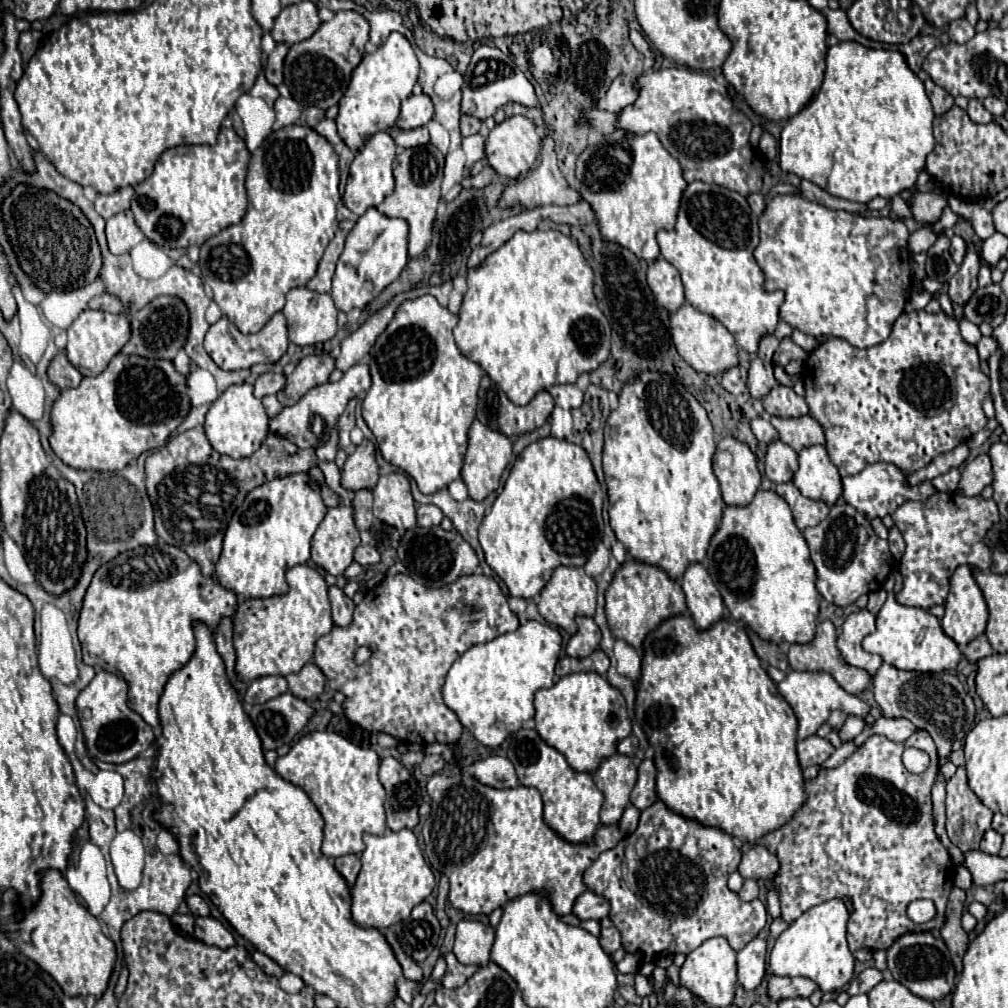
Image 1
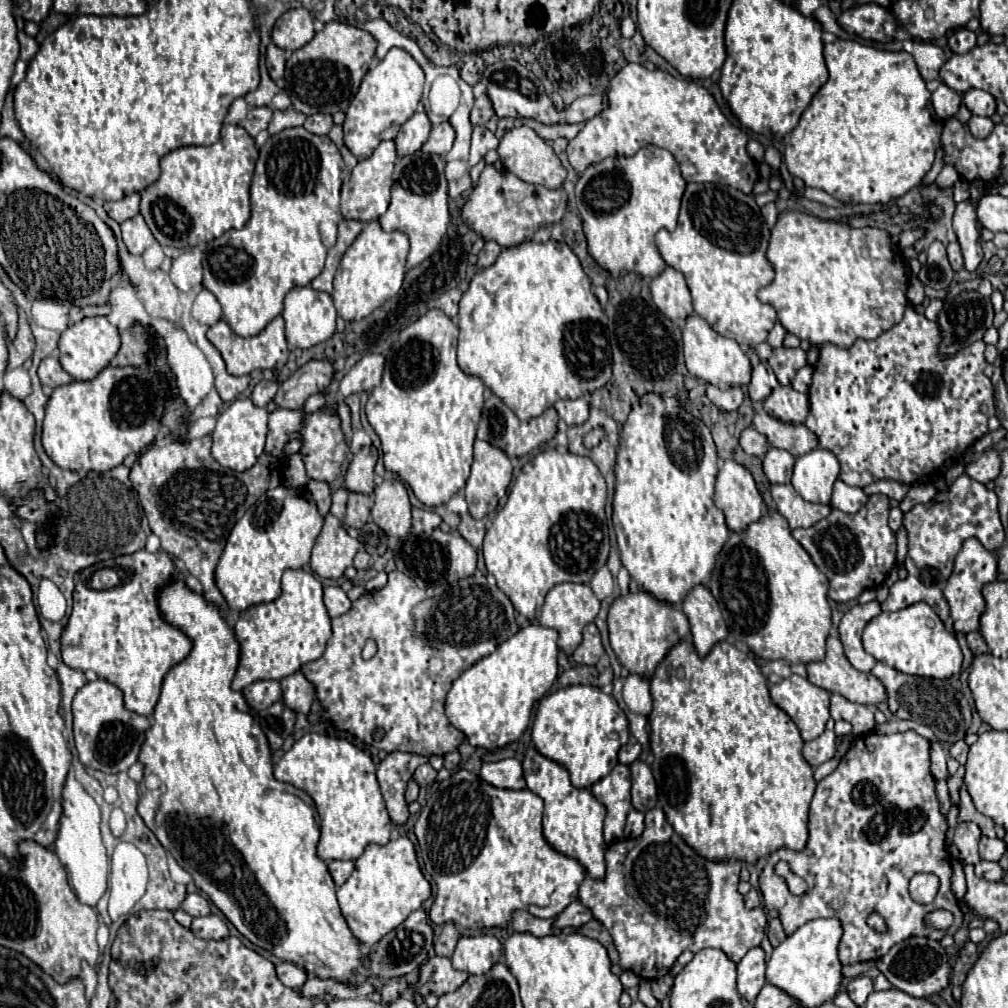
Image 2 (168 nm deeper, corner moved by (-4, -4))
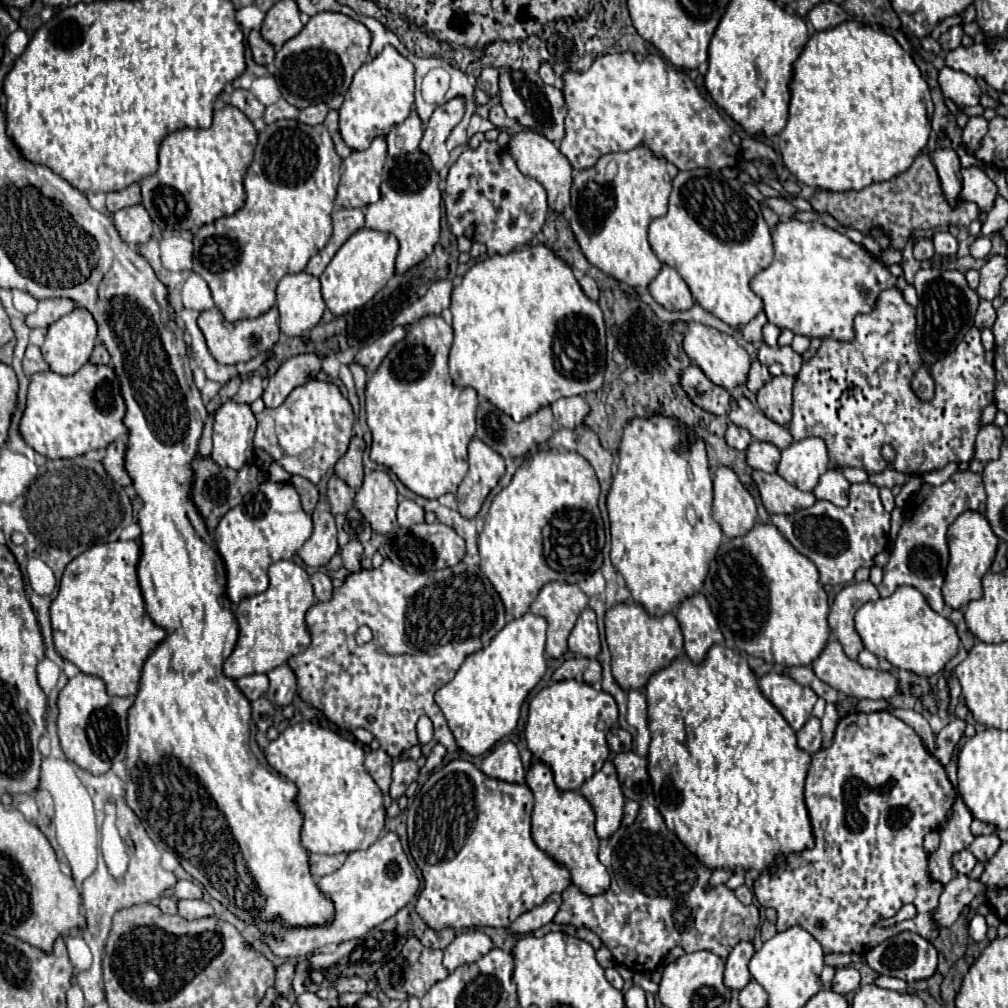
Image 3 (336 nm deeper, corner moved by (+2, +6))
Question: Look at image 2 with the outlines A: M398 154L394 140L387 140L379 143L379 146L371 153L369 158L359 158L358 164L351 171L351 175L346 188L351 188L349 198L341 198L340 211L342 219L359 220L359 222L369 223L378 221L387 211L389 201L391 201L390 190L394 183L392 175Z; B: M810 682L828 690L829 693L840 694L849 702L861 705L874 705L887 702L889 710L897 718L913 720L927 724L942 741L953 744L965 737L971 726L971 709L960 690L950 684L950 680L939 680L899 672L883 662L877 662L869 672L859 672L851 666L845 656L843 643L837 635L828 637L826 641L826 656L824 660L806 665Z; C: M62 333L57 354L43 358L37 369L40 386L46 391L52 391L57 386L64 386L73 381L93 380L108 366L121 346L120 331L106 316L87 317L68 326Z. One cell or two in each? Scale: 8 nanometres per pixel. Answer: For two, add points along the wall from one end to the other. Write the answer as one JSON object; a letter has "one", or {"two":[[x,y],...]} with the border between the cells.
{"A":"one","B":{"two":[[869,673],[872,673],[884,686],[886,701]]},"C":{"two":[[57,354],[58,363],[73,380]]}}

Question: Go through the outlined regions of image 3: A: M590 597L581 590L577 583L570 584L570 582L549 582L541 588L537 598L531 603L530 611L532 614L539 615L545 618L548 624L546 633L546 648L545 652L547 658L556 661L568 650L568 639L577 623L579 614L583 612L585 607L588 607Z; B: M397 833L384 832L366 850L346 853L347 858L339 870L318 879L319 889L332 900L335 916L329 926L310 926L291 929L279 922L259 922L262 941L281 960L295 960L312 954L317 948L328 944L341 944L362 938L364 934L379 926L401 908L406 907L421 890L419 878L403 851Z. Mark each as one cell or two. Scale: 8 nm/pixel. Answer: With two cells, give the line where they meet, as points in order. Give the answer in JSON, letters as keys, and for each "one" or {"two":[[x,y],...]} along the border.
{"A":"one","B":"one"}

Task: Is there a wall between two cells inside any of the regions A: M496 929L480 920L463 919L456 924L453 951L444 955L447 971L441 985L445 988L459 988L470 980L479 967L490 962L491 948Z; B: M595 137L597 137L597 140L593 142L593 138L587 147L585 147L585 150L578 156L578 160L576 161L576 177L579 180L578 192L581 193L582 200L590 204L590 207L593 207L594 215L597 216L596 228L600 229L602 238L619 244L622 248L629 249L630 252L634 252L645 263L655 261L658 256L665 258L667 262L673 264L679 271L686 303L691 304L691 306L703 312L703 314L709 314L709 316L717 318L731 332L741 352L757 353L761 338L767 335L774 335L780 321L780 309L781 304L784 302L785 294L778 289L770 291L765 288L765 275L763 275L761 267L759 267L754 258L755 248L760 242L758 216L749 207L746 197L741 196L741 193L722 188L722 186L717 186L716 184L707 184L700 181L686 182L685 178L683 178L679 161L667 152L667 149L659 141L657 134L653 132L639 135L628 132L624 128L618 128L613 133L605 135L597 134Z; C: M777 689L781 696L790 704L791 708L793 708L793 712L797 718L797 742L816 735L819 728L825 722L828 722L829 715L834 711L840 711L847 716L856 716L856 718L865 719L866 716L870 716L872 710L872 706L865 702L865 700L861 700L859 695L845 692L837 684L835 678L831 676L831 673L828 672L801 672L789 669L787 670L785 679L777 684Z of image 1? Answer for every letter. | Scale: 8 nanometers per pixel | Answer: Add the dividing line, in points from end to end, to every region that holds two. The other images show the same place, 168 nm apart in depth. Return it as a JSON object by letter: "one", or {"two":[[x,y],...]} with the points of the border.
{"A":{"two":[[452,951],[462,963],[480,966]]},"B":{"two":[[688,183],[680,197],[675,228],[673,230],[660,229],[655,235],[660,255]]},"C":"one"}

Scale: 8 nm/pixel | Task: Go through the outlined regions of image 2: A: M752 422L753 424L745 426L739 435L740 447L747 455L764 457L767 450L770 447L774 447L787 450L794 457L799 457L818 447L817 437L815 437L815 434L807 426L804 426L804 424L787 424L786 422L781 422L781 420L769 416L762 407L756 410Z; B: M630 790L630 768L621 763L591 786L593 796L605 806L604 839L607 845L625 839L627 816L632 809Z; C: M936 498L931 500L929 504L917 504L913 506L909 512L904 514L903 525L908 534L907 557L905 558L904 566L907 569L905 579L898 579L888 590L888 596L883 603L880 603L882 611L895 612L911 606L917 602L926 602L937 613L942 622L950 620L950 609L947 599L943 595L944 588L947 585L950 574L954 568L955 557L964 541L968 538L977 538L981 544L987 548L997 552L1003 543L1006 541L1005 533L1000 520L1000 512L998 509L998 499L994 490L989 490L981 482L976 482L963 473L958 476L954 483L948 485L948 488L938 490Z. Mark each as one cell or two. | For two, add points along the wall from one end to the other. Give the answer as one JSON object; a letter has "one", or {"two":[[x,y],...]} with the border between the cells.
{"A":{"two":[[752,424],[766,438],[770,446]]},"B":"one","C":"one"}

